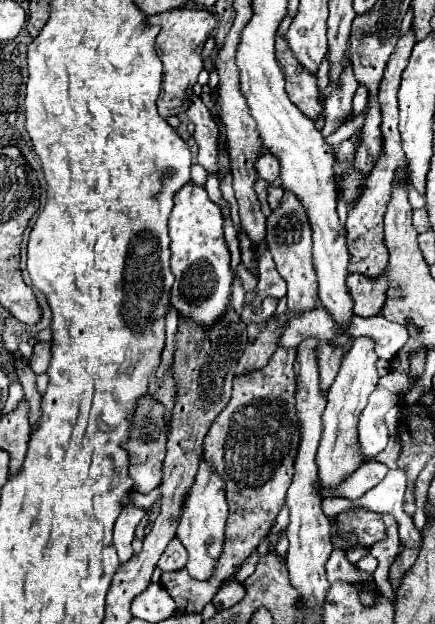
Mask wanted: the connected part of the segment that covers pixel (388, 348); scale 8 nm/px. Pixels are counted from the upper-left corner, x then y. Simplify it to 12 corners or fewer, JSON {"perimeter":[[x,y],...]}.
{"perimeter":[[353,316],[351,338],[371,336],[375,352],[391,360],[409,340],[405,326],[383,316]]}

